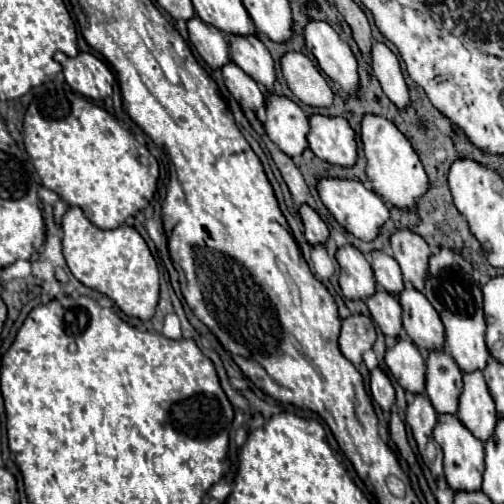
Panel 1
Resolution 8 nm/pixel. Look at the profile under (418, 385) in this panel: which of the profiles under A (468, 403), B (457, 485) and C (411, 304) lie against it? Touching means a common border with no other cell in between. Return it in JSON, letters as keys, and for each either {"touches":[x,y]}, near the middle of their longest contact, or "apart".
{"A":"apart","B":"apart","C":{"touches":[414,344]}}

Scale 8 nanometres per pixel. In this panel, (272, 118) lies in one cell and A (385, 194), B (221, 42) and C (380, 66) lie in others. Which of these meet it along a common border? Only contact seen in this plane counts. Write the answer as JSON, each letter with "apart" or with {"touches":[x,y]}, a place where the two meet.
{"A":"apart","B":"apart","C":"apart"}

